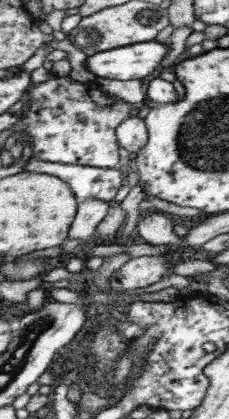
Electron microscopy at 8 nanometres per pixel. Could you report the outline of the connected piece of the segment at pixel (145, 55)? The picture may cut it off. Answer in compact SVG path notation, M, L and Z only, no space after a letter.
M151 39L143 43L98 51L85 58L83 67L89 73L93 73L97 80L100 78L117 81L139 80L159 65L167 49L169 48L164 43Z

